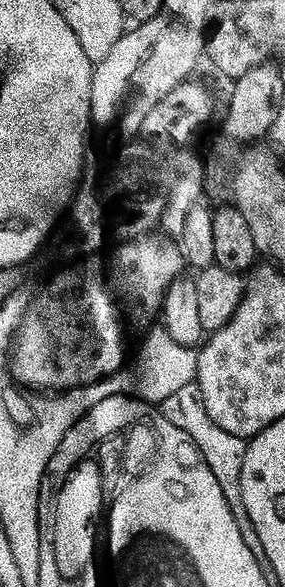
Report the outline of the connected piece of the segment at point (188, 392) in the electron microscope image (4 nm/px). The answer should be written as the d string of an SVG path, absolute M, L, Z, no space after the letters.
M192 385L181 387L175 391L174 395L166 398L162 402L162 412L165 417L170 419L170 423L174 423L174 427L186 431L188 438L198 447L202 459L206 459L206 467L210 467L210 471L214 471L214 479L218 479L218 487L222 487L222 491L234 511L234 519L242 531L242 539L246 539L246 543L252 548L256 557L263 558L264 552L262 543L258 540L258 531L254 531L254 523L250 523L250 514L246 512L246 503L242 499L240 476L242 475L245 438L230 435L230 431L222 431L222 427L218 427L218 423L214 423L214 419L210 419L210 415L206 415L200 402L199 392Z

